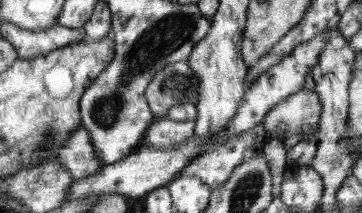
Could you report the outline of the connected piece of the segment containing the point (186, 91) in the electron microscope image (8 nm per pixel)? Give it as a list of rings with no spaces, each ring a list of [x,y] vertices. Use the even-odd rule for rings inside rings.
[[[178,61],[155,73],[146,97],[156,117],[167,116],[172,106],[199,101],[199,77],[188,61]]]

